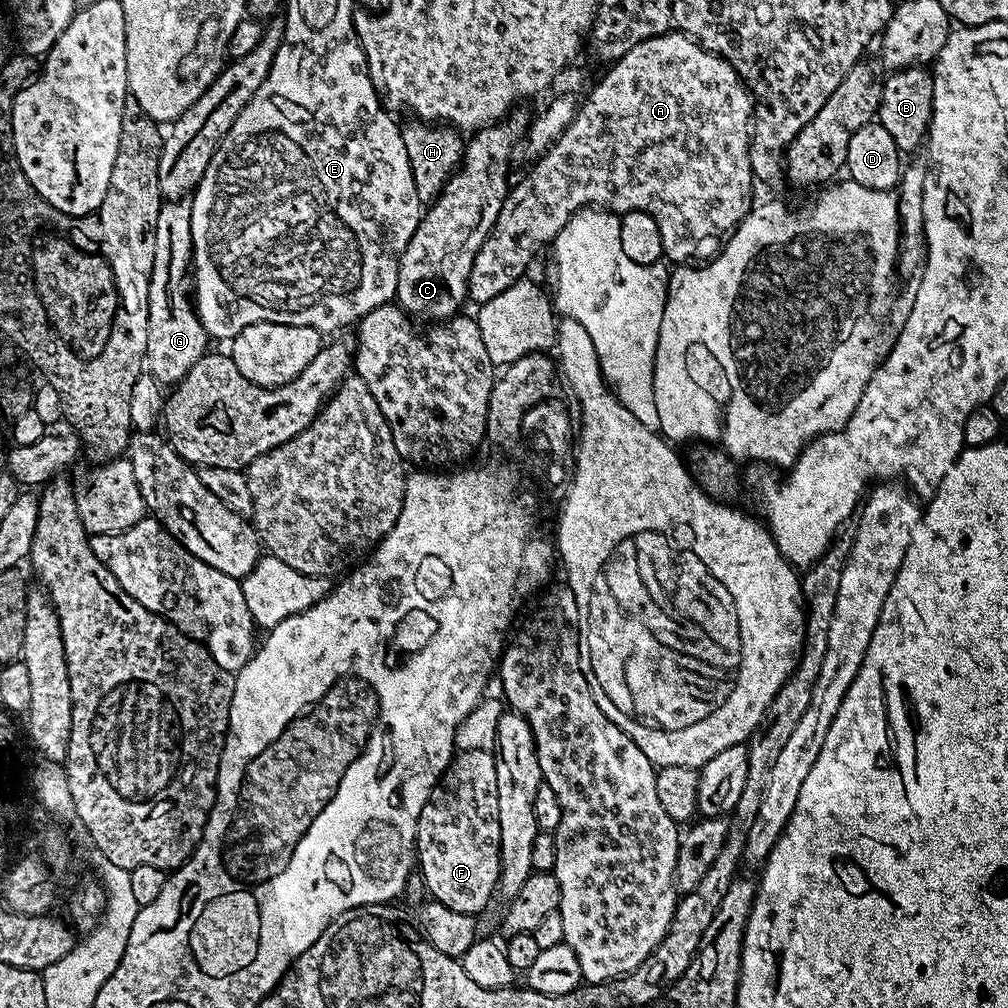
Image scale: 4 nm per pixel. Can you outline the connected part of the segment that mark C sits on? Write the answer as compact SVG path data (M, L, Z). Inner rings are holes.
M516 110L499 124L481 128L475 133L465 143L464 161L421 215L420 224L410 242L406 242L406 250L400 259L394 297L400 309L417 321L451 320L466 304L470 266L474 266L474 258L482 242L486 242L492 233L504 199L508 196L508 171L512 168L512 156L514 160L529 123L529 117Z

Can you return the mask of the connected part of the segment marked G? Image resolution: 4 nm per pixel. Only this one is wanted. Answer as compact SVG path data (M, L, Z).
M170 200L160 205L154 234L154 270L148 291L148 333L146 334L146 372L161 386L174 386L210 348L208 331L196 313L190 295L192 268L192 201Z

